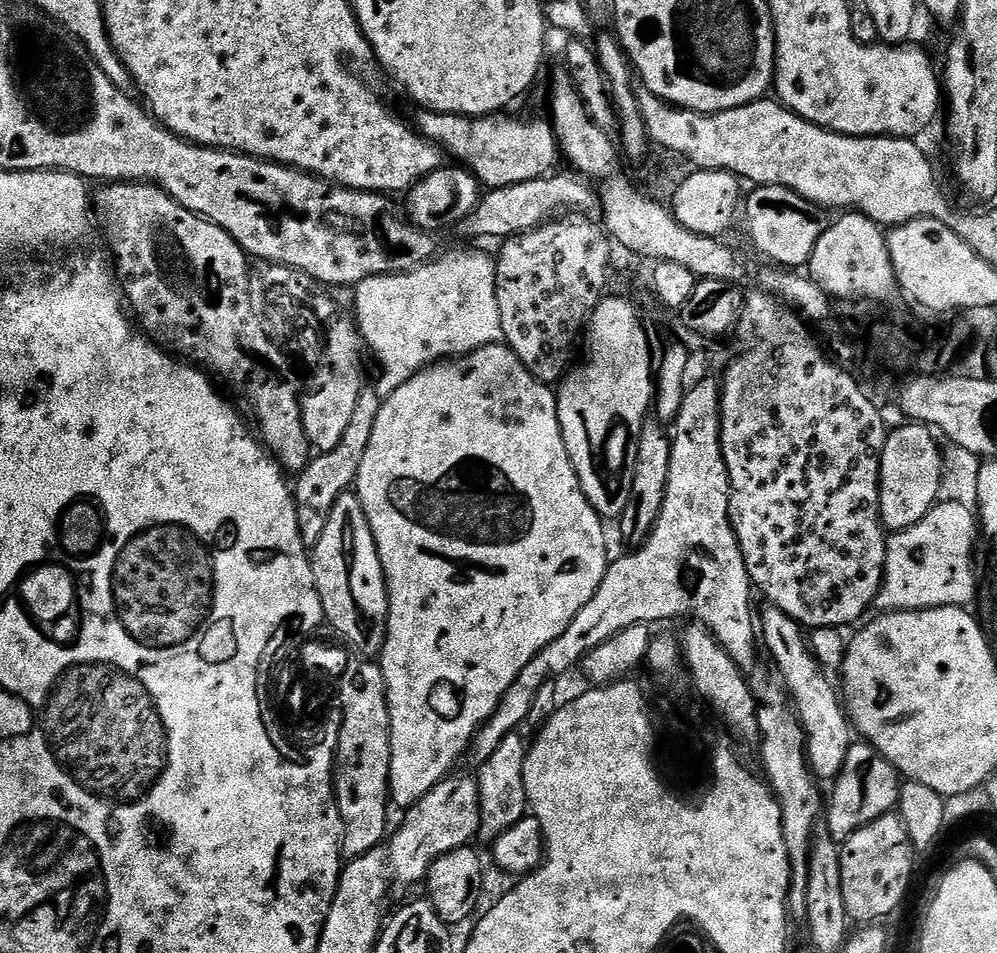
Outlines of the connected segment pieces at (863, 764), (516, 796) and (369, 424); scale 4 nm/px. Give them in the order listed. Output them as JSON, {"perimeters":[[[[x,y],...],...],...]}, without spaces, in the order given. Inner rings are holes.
{"perimeters":[[[[867,742],[853,743],[826,804],[826,823],[833,838],[846,841],[862,826],[889,815],[899,805],[901,783],[900,771],[881,752]]],[[[514,731],[506,737],[498,750],[490,754],[486,763],[478,769],[478,783],[480,785],[480,831],[479,839],[485,842],[497,840],[500,835],[514,822],[518,822],[523,816],[529,815],[528,795],[526,794],[526,778],[524,767],[528,757],[529,745],[524,744],[519,731]]],[[[369,390],[361,391],[358,406],[354,406],[354,414],[332,452],[313,455],[308,465],[302,469],[294,480],[294,495],[298,510],[298,530],[302,542],[308,549],[313,549],[326,530],[326,522],[330,522],[330,510],[334,510],[334,502],[345,495],[355,485],[358,470],[362,466],[362,457],[366,454],[366,446],[370,446],[370,434],[374,434],[374,422],[378,418],[381,397],[376,397]]]]}

